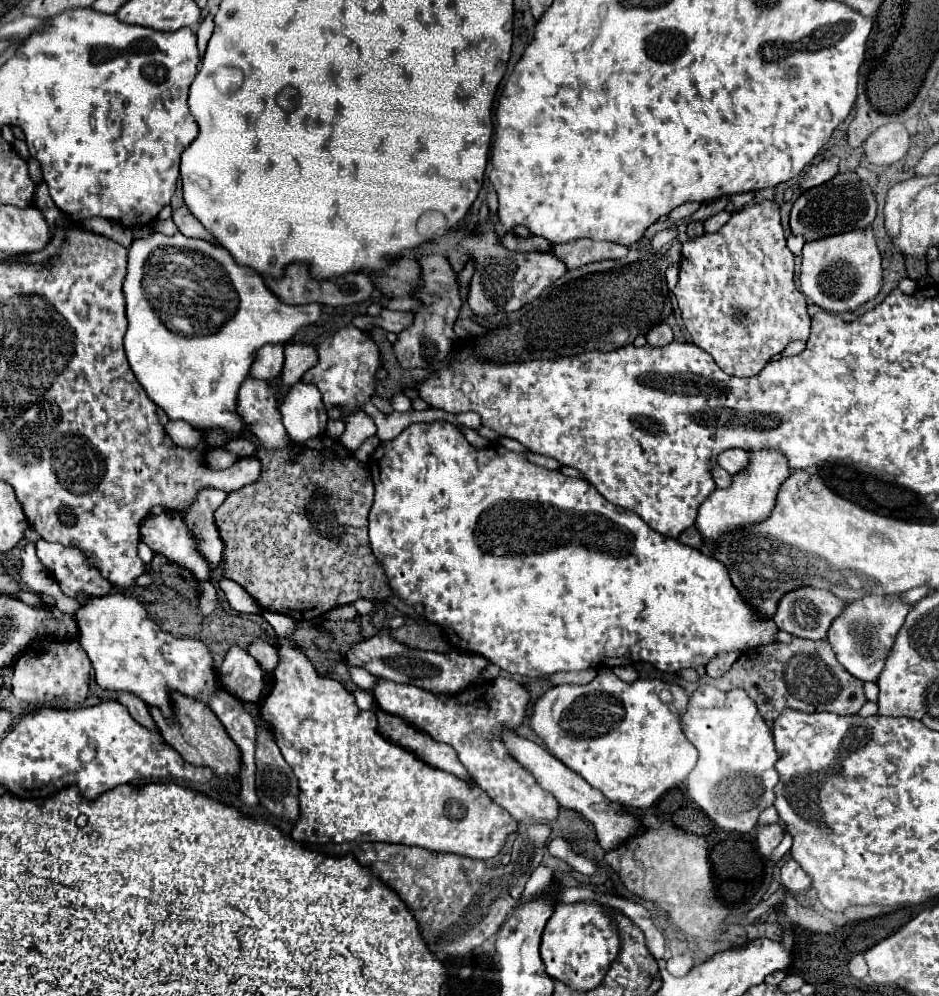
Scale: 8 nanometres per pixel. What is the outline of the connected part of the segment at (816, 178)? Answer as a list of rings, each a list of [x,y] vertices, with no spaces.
[[[829,157],[829,159],[813,165],[801,179],[801,189],[811,189],[811,187],[817,187],[817,185],[833,179],[837,175],[837,165],[839,165],[837,157]]]

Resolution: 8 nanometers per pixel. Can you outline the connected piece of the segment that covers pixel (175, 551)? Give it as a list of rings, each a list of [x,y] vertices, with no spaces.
[[[165,511],[143,519],[141,541],[155,553],[163,553],[167,559],[187,567],[199,581],[211,581],[213,569],[199,553],[197,537],[187,529],[187,521],[177,511]]]

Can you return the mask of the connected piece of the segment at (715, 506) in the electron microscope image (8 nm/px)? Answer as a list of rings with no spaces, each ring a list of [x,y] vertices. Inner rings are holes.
[[[753,451],[751,467],[747,467],[743,473],[735,475],[729,489],[713,491],[711,497],[707,497],[707,501],[703,501],[703,505],[699,507],[695,527],[701,533],[703,543],[715,547],[721,537],[733,533],[735,529],[765,521],[771,515],[771,511],[775,509],[779,489],[787,477],[789,477],[789,467],[787,467],[787,459],[781,453]]]

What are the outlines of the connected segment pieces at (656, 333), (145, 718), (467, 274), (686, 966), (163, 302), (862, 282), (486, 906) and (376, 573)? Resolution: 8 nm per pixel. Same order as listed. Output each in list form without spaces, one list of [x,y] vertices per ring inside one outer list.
[[[667,323],[657,325],[657,327],[653,327],[653,329],[647,333],[647,343],[649,343],[651,347],[665,347],[665,345],[669,345],[671,341],[673,341],[673,331],[671,331],[671,327],[669,327]]]
[[[119,693],[119,703],[123,703],[123,705],[129,709],[131,717],[133,717],[137,723],[141,723],[143,727],[147,727],[147,729],[151,729],[151,731],[159,731],[157,725],[155,725],[155,721],[153,721],[153,717],[151,717],[149,707],[147,707],[143,701],[139,701],[139,697],[135,697],[135,695],[131,695],[131,693]]]
[[[469,261],[469,263],[465,265],[464,269],[458,273],[459,284],[461,285],[460,295],[462,304],[466,302],[469,283],[471,277],[473,276],[474,271],[475,271],[475,261]]]
[[[677,955],[667,959],[667,971],[675,977],[683,977],[693,967],[693,959],[689,955]]]
[[[151,233],[133,241],[123,293],[129,319],[125,353],[135,377],[143,389],[147,389],[147,395],[167,413],[171,421],[183,419],[195,429],[223,429],[229,435],[239,435],[245,429],[245,421],[237,413],[237,393],[249,375],[255,353],[267,343],[289,343],[297,331],[313,325],[325,309],[325,305],[315,303],[289,305],[279,301],[279,297],[267,289],[263,277],[249,267],[237,265],[225,247],[203,239],[183,237],[181,233],[173,237]]]
[[[859,229],[805,243],[801,265],[801,291],[823,311],[855,311],[881,289],[881,253],[871,229]]]
[[[531,825],[529,829],[521,829],[519,861],[511,861],[505,867],[489,867],[485,861],[475,861],[461,855],[433,853],[421,847],[391,843],[343,843],[341,851],[335,853],[351,853],[361,867],[367,867],[379,881],[401,897],[417,919],[419,933],[431,953],[469,957],[485,941],[495,937],[499,925],[511,915],[529,875],[541,863],[549,833],[549,825]]]
[[[317,437],[313,441],[307,441],[303,445],[295,445],[291,443],[287,449],[283,451],[265,451],[257,439],[251,439],[255,445],[257,445],[257,457],[261,459],[263,463],[263,473],[261,477],[239,489],[239,491],[233,491],[227,495],[225,503],[215,511],[215,525],[221,533],[221,539],[225,541],[225,577],[227,579],[233,579],[237,581],[239,585],[243,585],[243,589],[267,611],[277,611],[277,613],[285,613],[289,617],[293,617],[295,621],[313,621],[317,617],[323,617],[323,613],[327,613],[329,609],[333,607],[339,607],[339,605],[347,605],[347,603],[353,603],[357,599],[371,599],[371,601],[381,601],[381,599],[387,599],[391,601],[391,605],[395,605],[401,613],[409,615],[411,613],[411,607],[403,605],[399,599],[391,597],[391,589],[387,585],[387,579],[383,575],[383,569],[381,565],[377,565],[373,553],[371,553],[371,545],[369,545],[369,537],[367,537],[367,515],[369,515],[369,509],[373,505],[373,481],[371,481],[371,475],[369,475],[369,469],[365,463],[357,461],[337,439],[331,439],[331,437]]]

